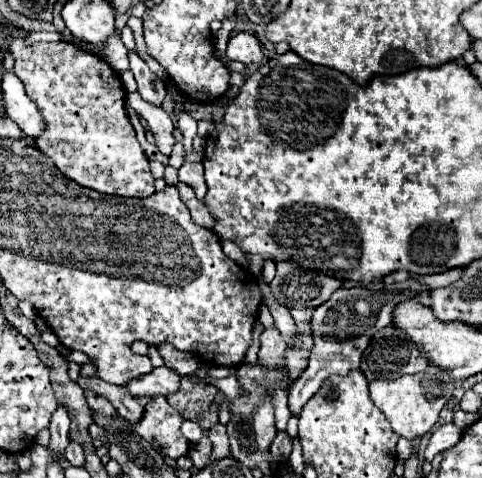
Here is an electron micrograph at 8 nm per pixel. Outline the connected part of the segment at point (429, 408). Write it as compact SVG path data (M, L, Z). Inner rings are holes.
M430 366L422 374L402 376L398 380L374 380L374 382L370 382L370 396L372 396L372 402L384 412L384 416L388 418L388 422L392 424L392 428L398 436L418 438L418 436L424 436L426 432L430 432L434 428L434 424L438 422L440 410L454 394L454 384L456 382L448 372L444 372L436 366Z

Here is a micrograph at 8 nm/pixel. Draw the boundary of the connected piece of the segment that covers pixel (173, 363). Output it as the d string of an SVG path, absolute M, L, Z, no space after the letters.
M158 344L156 348L160 356L164 358L166 366L174 368L182 376L190 376L198 368L198 358L190 356L190 352L180 352L172 344Z

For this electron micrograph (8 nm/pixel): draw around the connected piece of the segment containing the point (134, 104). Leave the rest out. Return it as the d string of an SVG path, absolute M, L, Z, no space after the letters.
M138 92L128 94L128 104L130 104L130 108L134 108L134 110L148 122L150 132L152 132L154 138L156 138L158 150L160 150L164 156L170 156L172 146L174 146L174 142L176 142L174 136L172 136L172 132L174 132L174 122L170 120L170 116L168 116L162 108L144 102Z

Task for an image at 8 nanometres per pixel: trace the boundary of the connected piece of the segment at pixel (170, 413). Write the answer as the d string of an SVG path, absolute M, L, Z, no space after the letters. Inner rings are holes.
M156 396L146 404L142 422L132 424L132 430L144 440L156 440L170 458L180 458L188 452L190 444L180 432L182 416L166 404L164 396Z

